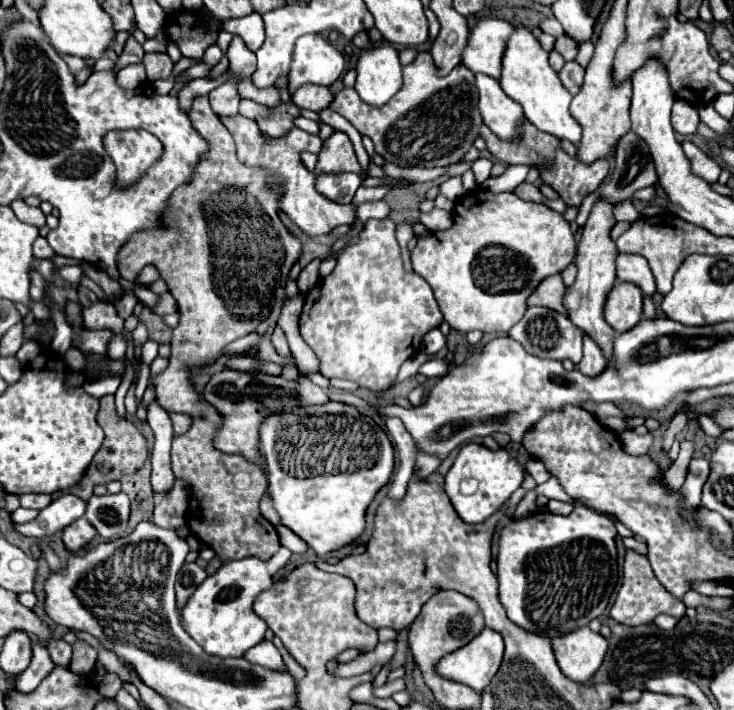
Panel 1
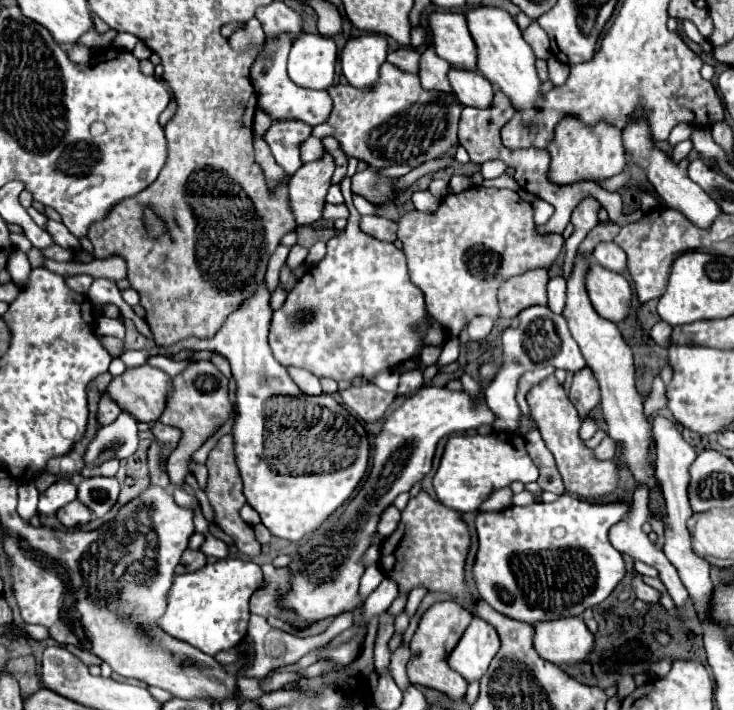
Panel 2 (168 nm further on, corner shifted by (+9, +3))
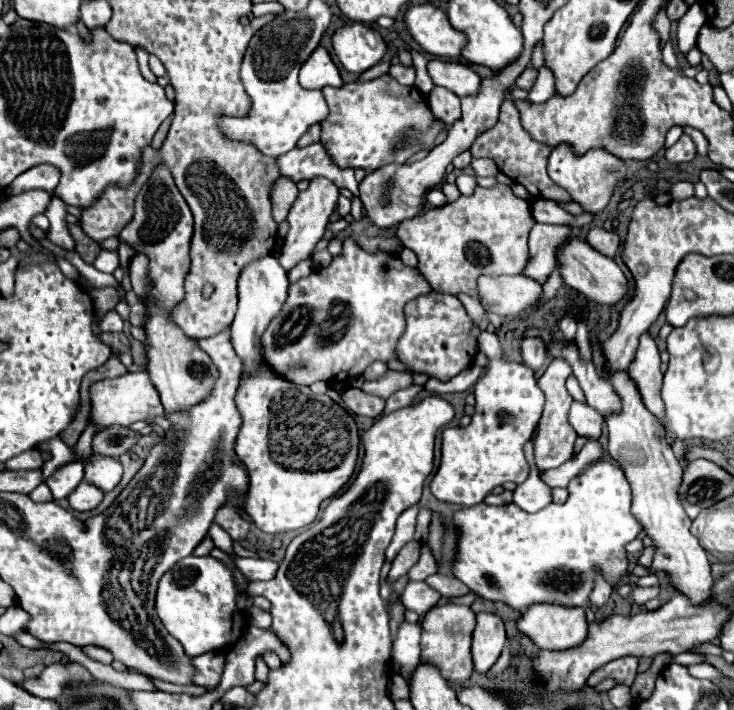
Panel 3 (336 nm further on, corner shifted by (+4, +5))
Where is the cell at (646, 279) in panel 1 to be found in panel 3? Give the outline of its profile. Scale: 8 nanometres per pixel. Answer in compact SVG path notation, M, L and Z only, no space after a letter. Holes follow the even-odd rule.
M593 228L593 230L587 234L587 242L589 242L597 252L601 252L601 254L605 254L605 256L609 256L609 258L613 258L613 256L617 254L619 244L621 244L621 240L619 240L619 236L617 236L615 232L607 232L607 230L603 230L603 228Z

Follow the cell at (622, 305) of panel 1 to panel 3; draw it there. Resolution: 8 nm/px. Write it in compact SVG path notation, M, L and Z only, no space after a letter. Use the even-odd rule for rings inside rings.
M575 238L569 244L565 244L559 250L557 260L561 264L561 276L563 276L565 284L583 292L589 300L597 300L597 304L617 304L627 294L627 278L625 278L623 270L611 258L599 254L583 240Z

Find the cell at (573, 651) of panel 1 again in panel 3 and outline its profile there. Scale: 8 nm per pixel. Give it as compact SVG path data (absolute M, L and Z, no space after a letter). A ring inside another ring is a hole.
M533 604L517 622L541 650L569 650L583 644L589 624L583 608L555 604Z

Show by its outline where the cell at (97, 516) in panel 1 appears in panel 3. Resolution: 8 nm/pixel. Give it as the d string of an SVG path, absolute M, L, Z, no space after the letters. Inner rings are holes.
M95 458L85 464L85 482L101 488L105 494L119 484L121 474L123 468L115 458Z

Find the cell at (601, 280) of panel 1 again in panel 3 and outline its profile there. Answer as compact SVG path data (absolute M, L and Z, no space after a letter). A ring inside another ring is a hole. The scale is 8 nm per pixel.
M595 326L595 330L589 332L589 340L591 340L591 348L593 348L593 364L599 372L599 376L603 380L607 380L609 384L613 384L613 390L621 398L621 408L617 412L607 414L607 418L605 418L607 428L609 428L609 448L607 450L617 460L617 464L623 468L623 472L631 484L635 518L643 524L647 534L653 538L653 544L657 546L657 556L653 558L651 566L645 568L637 564L632 572L635 572L638 577L655 574L659 570L665 570L671 576L677 574L677 580L671 578L671 582L681 584L681 592L687 594L693 602L701 604L703 600L707 600L711 596L713 578L709 572L707 552L701 548L699 540L691 534L691 520L689 520L689 516L685 516L685 510L681 508L681 500L677 496L677 492L681 488L681 472L683 470L677 464L677 458L673 456L671 446L665 444L665 436L661 436L661 424L645 408L641 394L637 392L637 386L633 384L633 378L629 378L629 372L627 370L611 370L607 366L605 354L601 350L599 334L601 334L601 326Z

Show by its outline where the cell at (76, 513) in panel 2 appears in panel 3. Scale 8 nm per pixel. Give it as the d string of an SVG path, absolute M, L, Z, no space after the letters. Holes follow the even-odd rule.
M83 482L83 484L79 484L75 488L75 492L71 492L69 506L73 510L77 510L77 512L89 512L89 510L97 508L101 500L103 500L103 492L99 488L95 488L95 486Z

